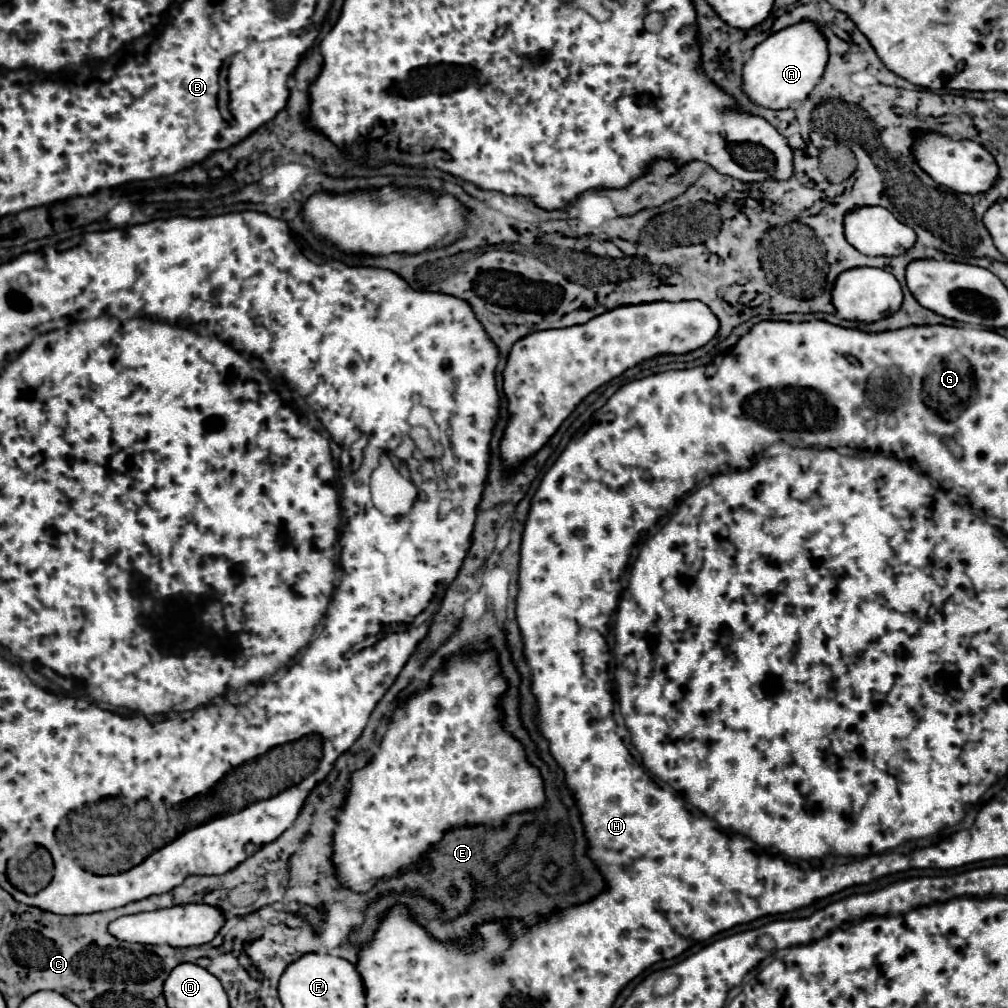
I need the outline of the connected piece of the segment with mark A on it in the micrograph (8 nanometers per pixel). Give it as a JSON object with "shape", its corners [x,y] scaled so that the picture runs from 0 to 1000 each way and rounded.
{"shape":[[[789,24],[777,32],[765,34],[747,50],[745,60],[737,65],[735,87],[747,103],[765,109],[779,109],[803,95],[818,71],[820,56],[820,42],[813,28],[809,28],[809,24]]]}

